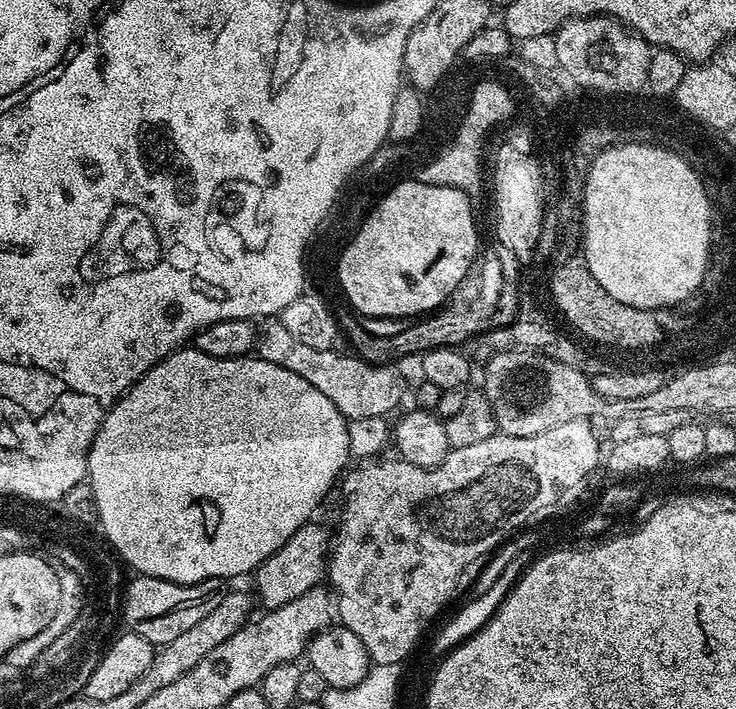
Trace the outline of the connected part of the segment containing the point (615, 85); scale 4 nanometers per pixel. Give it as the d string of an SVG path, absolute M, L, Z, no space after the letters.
M578 16L556 29L554 35L559 60L567 65L568 72L571 72L581 84L592 85L592 88L607 89L607 92L623 92L631 88L646 65L647 59L653 54L653 49L637 32L627 28L612 16Z

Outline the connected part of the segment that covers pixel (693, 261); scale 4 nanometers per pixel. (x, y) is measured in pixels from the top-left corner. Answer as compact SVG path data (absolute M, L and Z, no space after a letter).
M622 142L620 151L610 154L594 172L594 192L583 195L582 260L590 274L598 278L602 290L606 290L610 298L618 298L618 302L632 300L632 304L664 307L672 300L680 300L680 296L688 296L686 290L680 292L682 282L692 282L684 288L696 288L696 272L704 272L704 230L708 230L708 214L702 210L704 192L697 174L688 172L688 168L680 164L679 156L672 148Z

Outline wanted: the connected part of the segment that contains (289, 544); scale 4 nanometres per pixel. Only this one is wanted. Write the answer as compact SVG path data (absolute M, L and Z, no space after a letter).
M309 522L305 524L303 528L299 528L299 530L296 531L296 533L293 534L293 536L291 536L290 539L288 539L287 542L278 549L278 551L276 551L274 554L270 554L270 558L266 558L266 562L262 562L256 567L256 571L254 573L254 579L256 579L256 592L257 593L255 592L255 595L258 597L258 600L259 600L258 595L260 595L260 600L262 603L264 603L263 607L265 609L277 608L278 606L282 606L286 602L290 602L294 598L298 598L299 596L304 594L306 590L310 590L311 588L317 587L317 585L319 585L321 581L325 579L326 557L330 551L330 532L327 532L327 530L324 529L322 525L316 524L316 523L317 522Z

